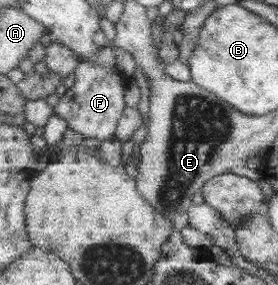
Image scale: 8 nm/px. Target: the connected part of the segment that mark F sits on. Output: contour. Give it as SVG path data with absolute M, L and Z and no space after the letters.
M79 60L74 75L73 86L60 98L55 110L68 122L69 128L85 138L96 138L99 141L115 139L120 119L127 108L122 91L127 79L118 70L112 72L110 68L88 60Z

